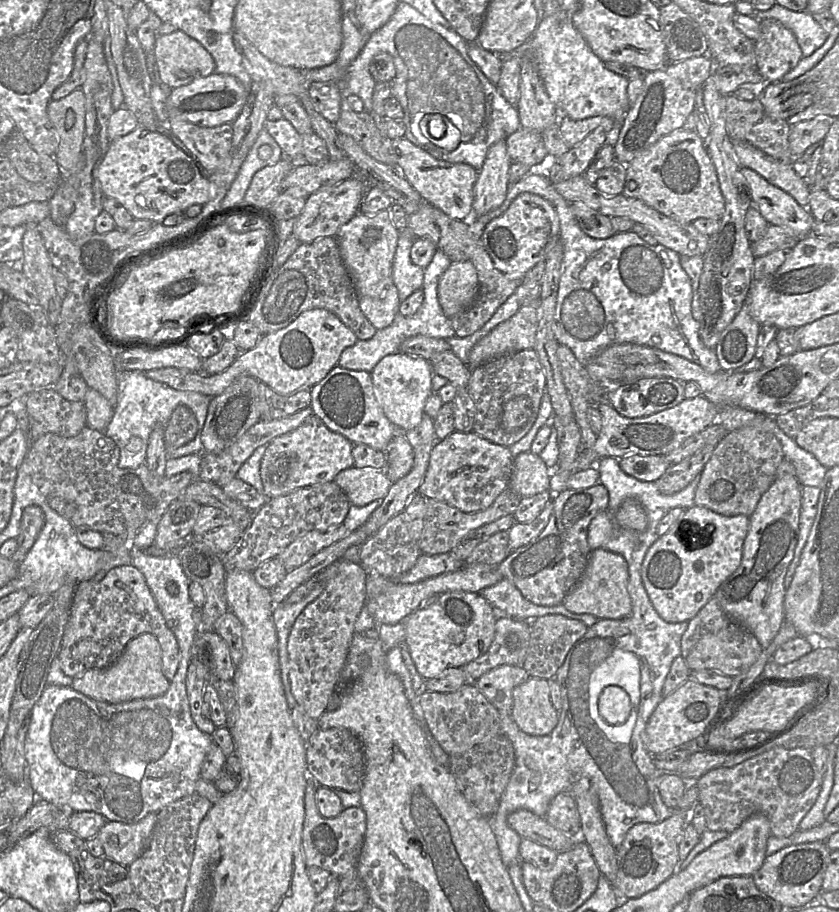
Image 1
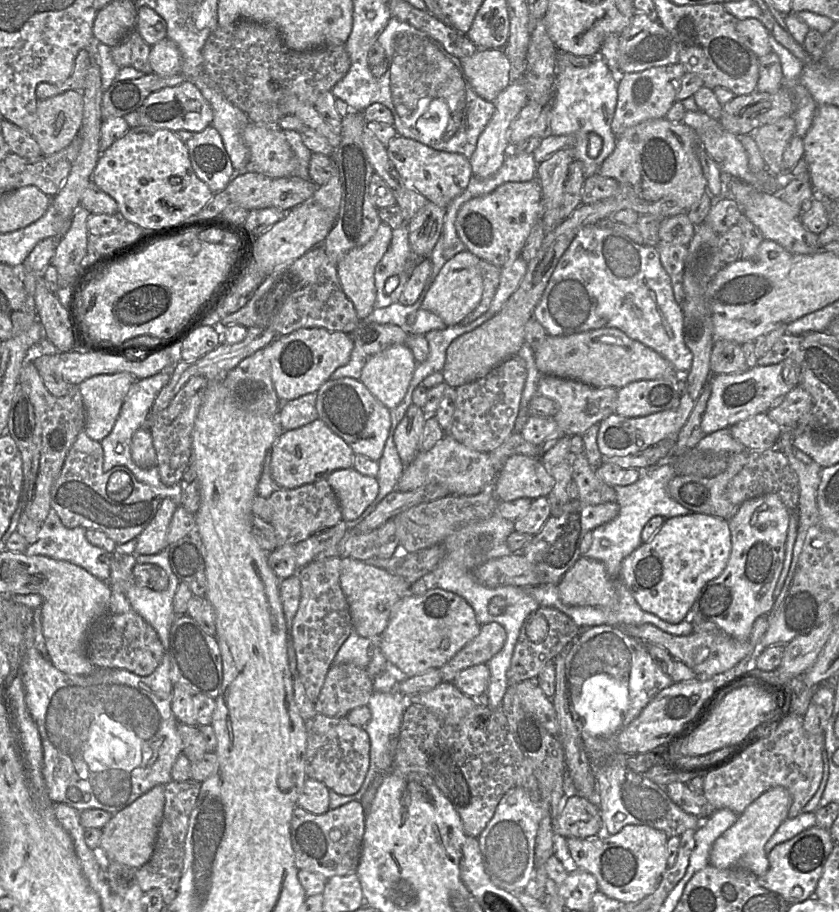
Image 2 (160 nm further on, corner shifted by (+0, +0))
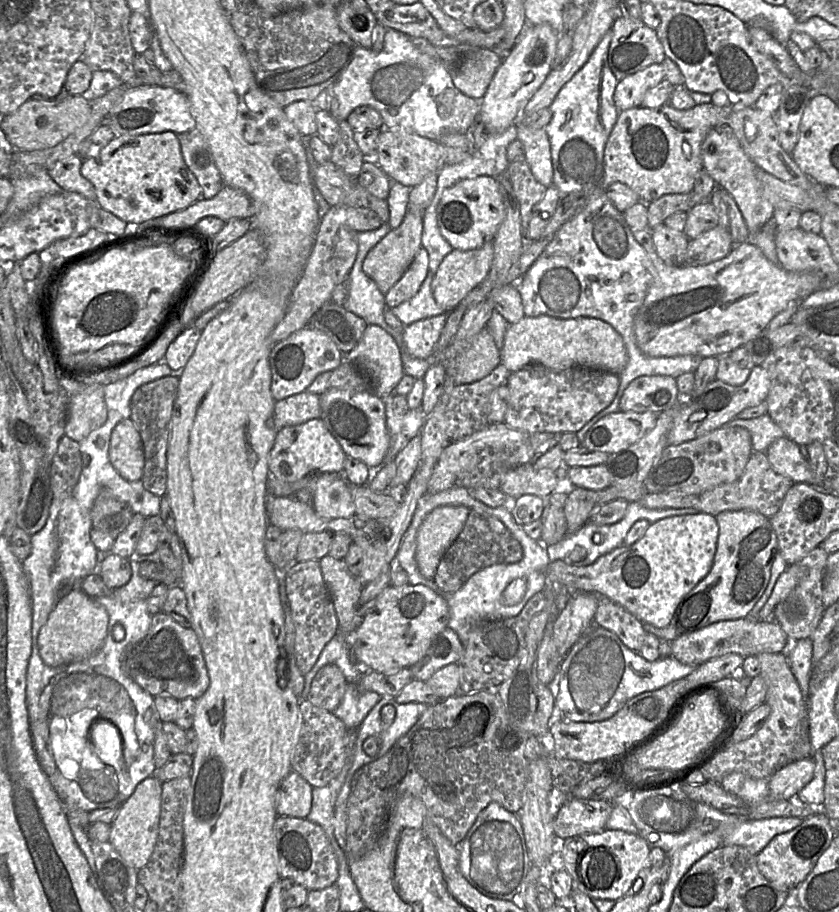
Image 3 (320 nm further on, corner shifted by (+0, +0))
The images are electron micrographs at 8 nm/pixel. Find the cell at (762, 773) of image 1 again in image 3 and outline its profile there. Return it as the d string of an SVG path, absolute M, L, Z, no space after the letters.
M760 653L757 658L761 668L759 675L767 686L765 703L770 707L770 714L755 734L740 743L729 745L701 770L707 781L721 784L723 778L732 772L769 779L791 762L813 758L808 734L807 701L800 691L788 659L782 653Z

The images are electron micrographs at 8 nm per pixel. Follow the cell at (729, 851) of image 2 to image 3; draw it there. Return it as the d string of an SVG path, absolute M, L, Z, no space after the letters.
M813 758L791 762L769 778L769 793L772 798L789 800L795 798L814 776Z

